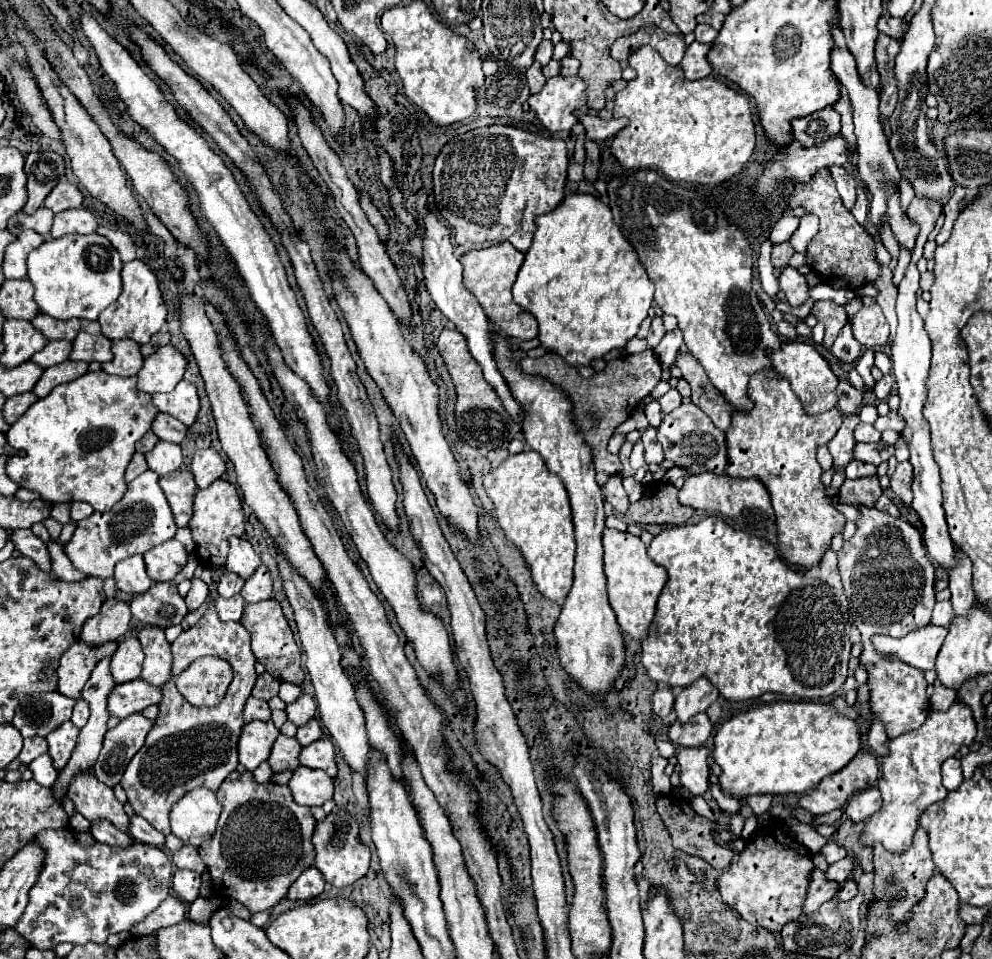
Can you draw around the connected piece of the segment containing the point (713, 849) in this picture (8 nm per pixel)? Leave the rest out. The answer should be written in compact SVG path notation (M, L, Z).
M662 795L656 799L656 809L664 821L664 825L668 827L670 835L672 835L672 843L674 847L678 847L680 851L686 851L688 855L696 855L704 861L708 861L714 869L722 871L730 865L732 857L734 857L734 851L732 849L726 849L722 845L718 845L710 833L710 821L700 817L688 803L684 803L678 795Z

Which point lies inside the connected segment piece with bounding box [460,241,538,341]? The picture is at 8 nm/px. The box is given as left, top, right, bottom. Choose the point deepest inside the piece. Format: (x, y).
(489, 274)

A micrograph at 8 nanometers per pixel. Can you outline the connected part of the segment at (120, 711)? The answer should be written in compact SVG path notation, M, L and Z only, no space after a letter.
M134 679L130 683L116 685L110 693L108 709L114 717L128 717L132 713L144 711L148 705L158 705L162 701L162 689L146 683L144 679Z

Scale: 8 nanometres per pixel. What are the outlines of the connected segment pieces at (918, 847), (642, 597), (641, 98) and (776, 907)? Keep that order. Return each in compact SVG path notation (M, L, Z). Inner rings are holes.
M918 829L914 835L912 847L902 853L884 849L880 843L874 845L874 901L868 907L868 931L890 933L896 921L904 921L910 915L910 909L924 897L924 887L934 871L932 853L928 847L926 829Z
M604 529L604 571L608 577L608 597L610 605L618 617L618 625L632 639L642 641L648 637L648 629L652 625L656 613L656 601L666 583L666 569L654 563L646 555L646 545L640 537L630 533L620 533L616 529Z
M650 47L636 49L630 55L630 67L638 73L638 77L616 95L616 107L613 109L614 117L630 119L628 127L612 139L612 155L622 167L654 169L670 181L690 181L702 185L718 185L740 173L756 147L756 127L750 113L750 101L742 93L714 77L688 81L680 67L668 65Z
M772 817L752 835L746 849L734 857L730 871L724 871L716 879L716 887L722 895L722 903L738 911L742 919L772 933L780 933L786 923L802 915L812 871L812 853L788 835L782 821Z

